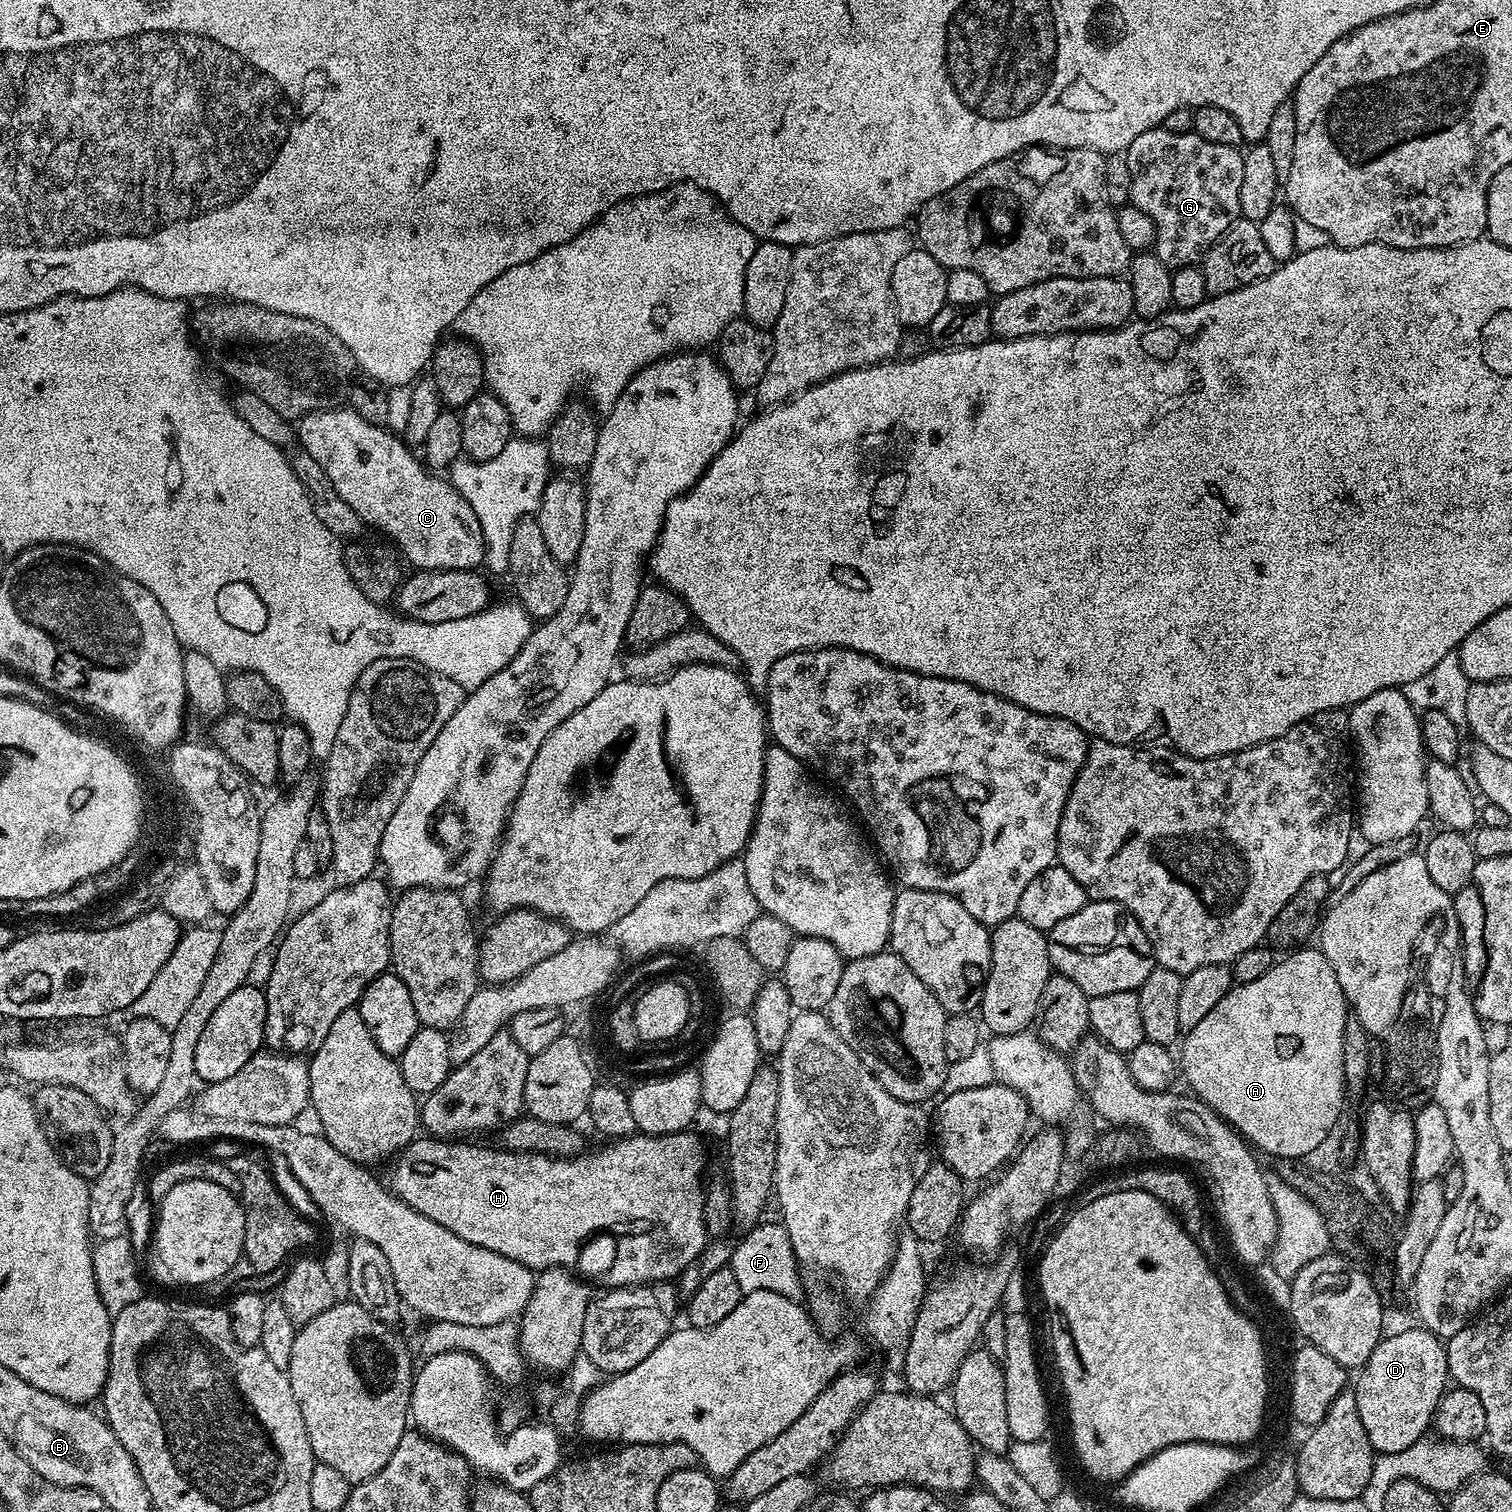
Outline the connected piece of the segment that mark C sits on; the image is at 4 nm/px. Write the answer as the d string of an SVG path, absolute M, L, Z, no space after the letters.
M351 406L340 407L317 408L315 412L308 412L298 420L299 447L326 470L339 497L351 510L357 512L365 525L373 524L374 527L381 528L394 543L400 544L405 558L413 564L413 569L479 569L484 563L482 526L478 526L474 510L468 505L466 498L462 498L455 483L447 479L444 481L440 477L443 475L425 467L421 457L395 431L371 424Z

